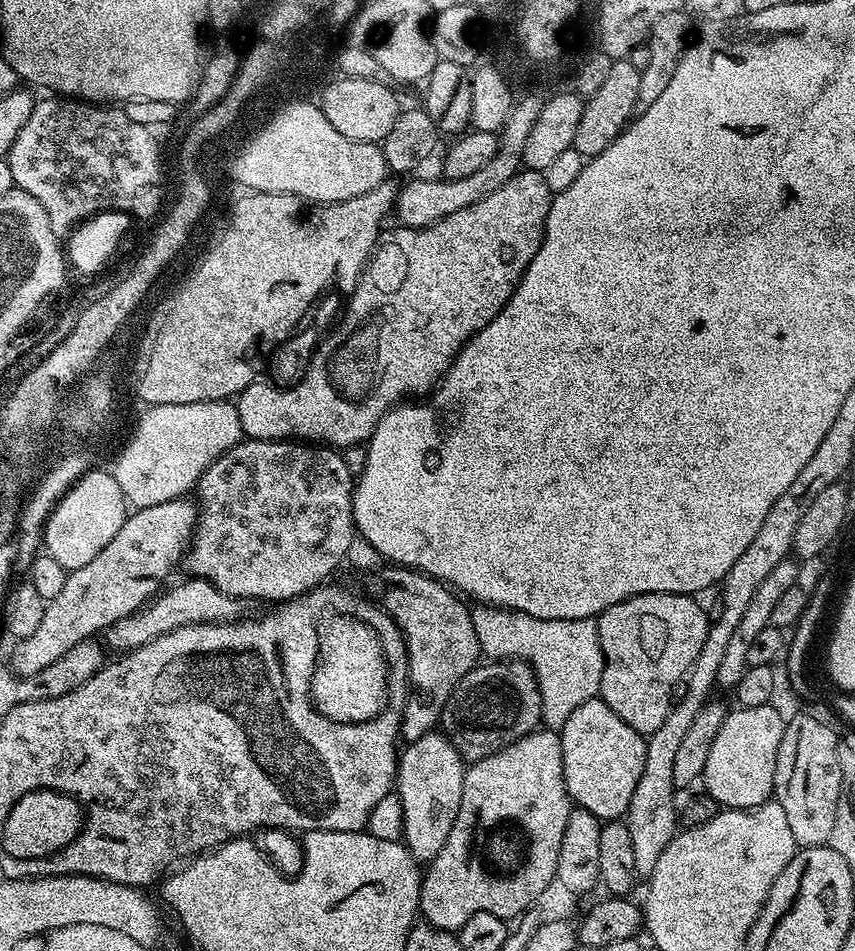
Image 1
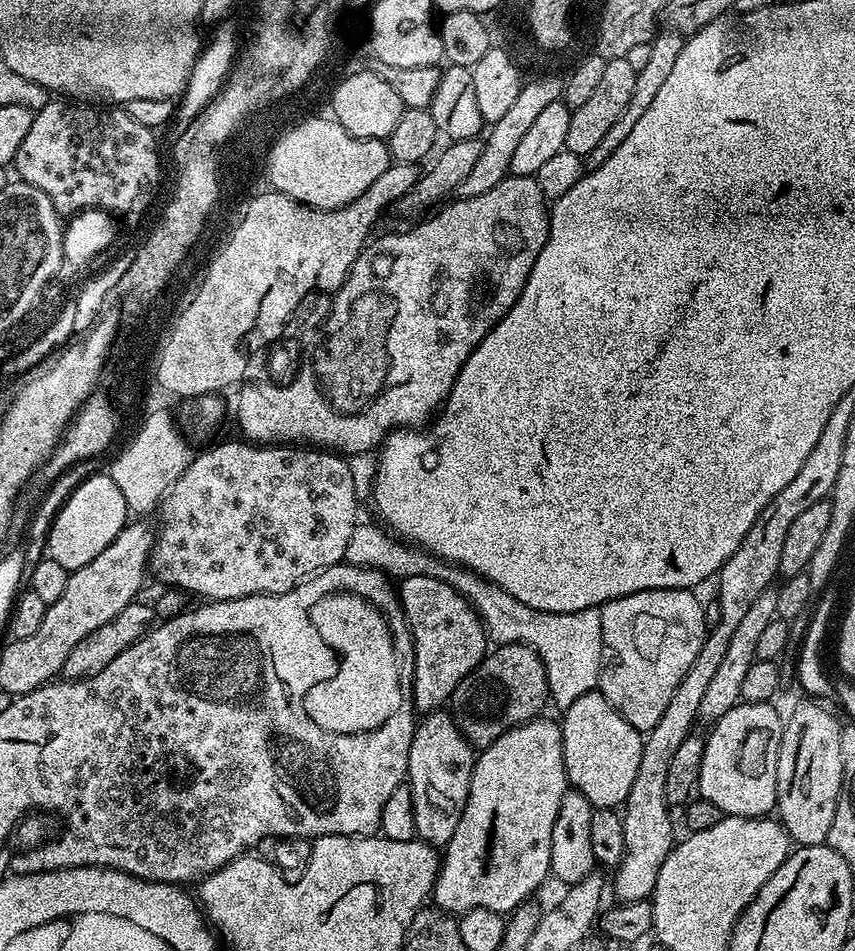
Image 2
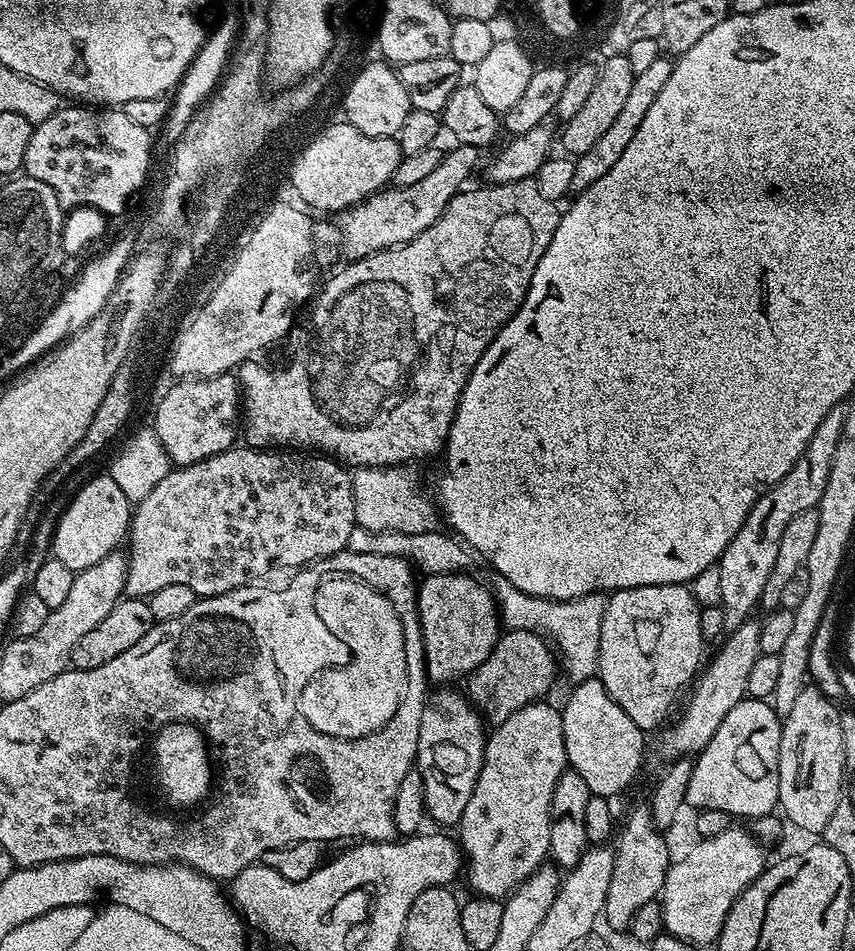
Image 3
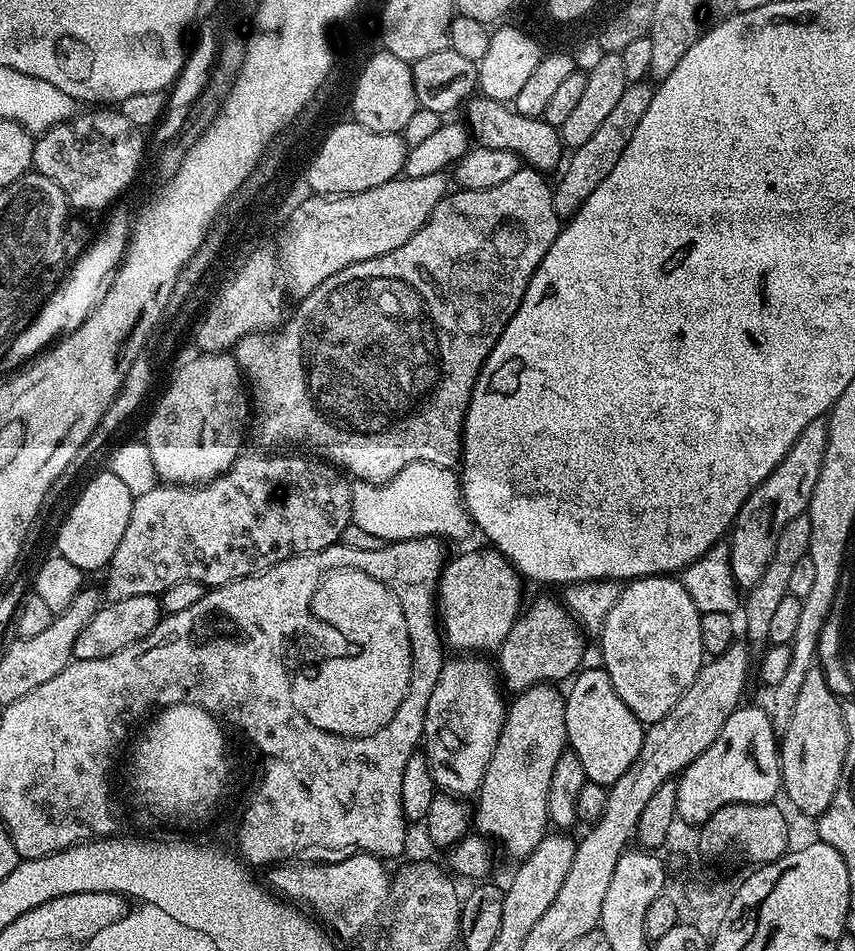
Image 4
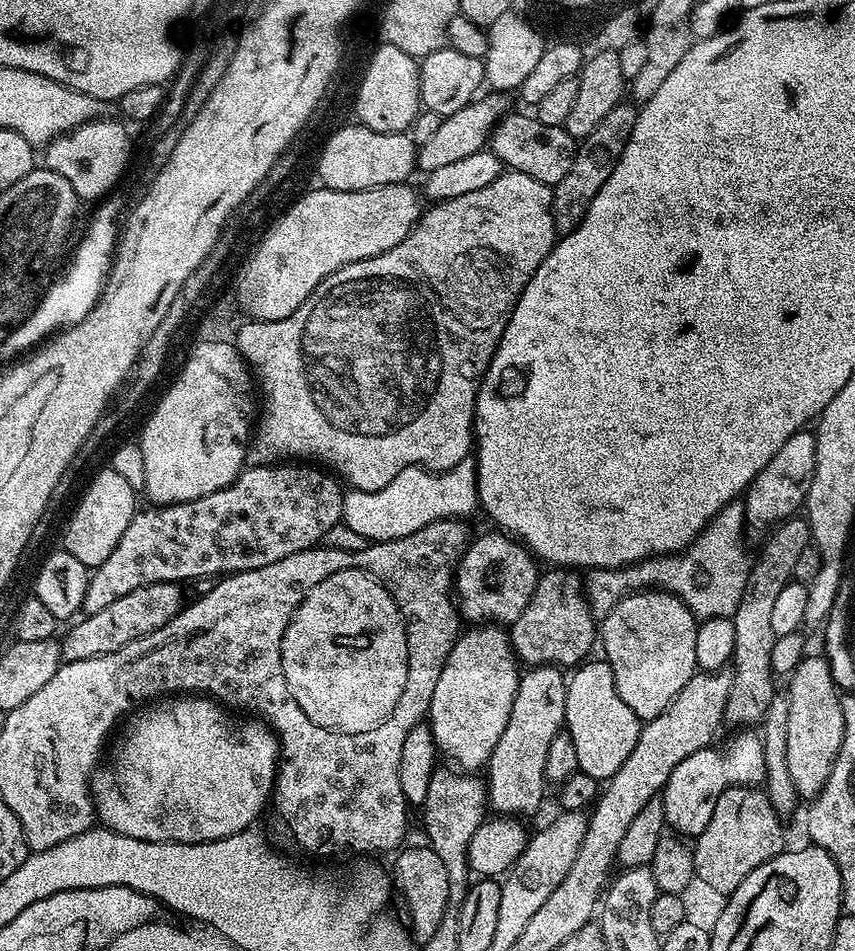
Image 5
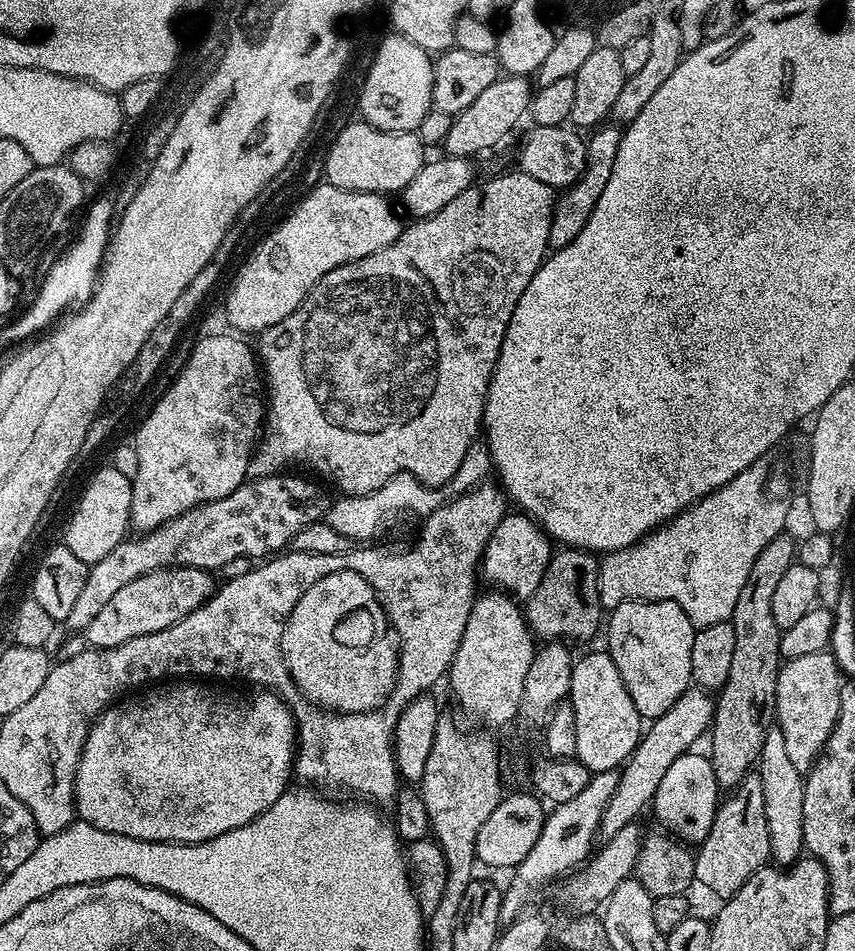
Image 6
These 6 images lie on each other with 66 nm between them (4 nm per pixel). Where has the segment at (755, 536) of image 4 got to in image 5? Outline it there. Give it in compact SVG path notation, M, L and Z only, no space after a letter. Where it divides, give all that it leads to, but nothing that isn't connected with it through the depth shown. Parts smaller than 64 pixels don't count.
M801 430L790 434L782 442L782 450L766 462L766 466L752 481L746 492L748 502L744 504L746 516L752 520L772 520L788 518L801 511L808 494L808 483L814 478L814 458L816 457L816 437L811 431Z

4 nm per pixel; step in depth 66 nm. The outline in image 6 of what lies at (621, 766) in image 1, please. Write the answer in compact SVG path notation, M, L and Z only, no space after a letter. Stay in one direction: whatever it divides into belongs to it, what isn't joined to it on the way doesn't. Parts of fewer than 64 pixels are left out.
M607 651L588 652L573 663L570 699L574 706L575 759L587 766L592 774L619 769L640 741L642 717L618 674L618 666L614 666Z

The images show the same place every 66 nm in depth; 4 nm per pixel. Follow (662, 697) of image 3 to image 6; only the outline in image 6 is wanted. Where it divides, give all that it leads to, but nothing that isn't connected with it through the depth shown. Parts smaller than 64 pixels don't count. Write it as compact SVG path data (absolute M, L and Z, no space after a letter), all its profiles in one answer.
M627 600L617 606L617 608L611 609L609 618L606 620L606 632L608 628L608 645L606 645L606 651L610 659L614 662L614 666L618 666L618 674L622 676L622 682L632 701L634 706L638 710L638 714L645 721L651 722L658 719L662 714L666 714L666 710L670 710L670 706L674 706L674 702L678 702L678 698L682 698L682 694L693 683L691 674L691 651L693 649L694 636L697 632L697 628L692 625L690 618L686 618L686 610L682 610L682 606L678 606L673 600Z

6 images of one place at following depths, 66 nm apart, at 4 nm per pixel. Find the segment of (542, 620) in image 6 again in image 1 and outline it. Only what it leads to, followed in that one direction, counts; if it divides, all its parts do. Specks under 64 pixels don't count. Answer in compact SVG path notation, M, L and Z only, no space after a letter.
M497 660L472 668L456 683L456 688L444 704L439 727L464 761L475 762L518 742L518 738L537 731L541 724L542 698L532 667L523 660Z

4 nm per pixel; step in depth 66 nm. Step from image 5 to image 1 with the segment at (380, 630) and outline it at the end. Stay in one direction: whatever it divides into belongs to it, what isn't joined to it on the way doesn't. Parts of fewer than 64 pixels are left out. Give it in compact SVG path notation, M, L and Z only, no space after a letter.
M338 622L324 634L324 648L328 652L317 674L319 680L314 686L316 705L313 708L331 721L343 724L360 724L381 715L385 709L386 658L378 654L374 638L360 626Z

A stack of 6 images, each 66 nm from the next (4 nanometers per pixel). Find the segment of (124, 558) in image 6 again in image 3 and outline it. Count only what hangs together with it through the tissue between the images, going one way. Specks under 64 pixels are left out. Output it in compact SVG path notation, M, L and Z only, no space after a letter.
M233 446L224 452L208 456L193 464L173 467L162 478L154 490L134 504L132 522L128 525L126 537L126 559L128 573L124 583L124 596L128 598L152 598L155 592L163 588L189 588L197 592L197 597L226 594L235 588L244 588L248 584L263 581L267 572L276 572L279 568L299 570L317 560L327 560L348 548L350 530L358 527L354 514L354 494L352 493L352 472L343 463L323 454L305 454L300 450L261 450L247 446Z

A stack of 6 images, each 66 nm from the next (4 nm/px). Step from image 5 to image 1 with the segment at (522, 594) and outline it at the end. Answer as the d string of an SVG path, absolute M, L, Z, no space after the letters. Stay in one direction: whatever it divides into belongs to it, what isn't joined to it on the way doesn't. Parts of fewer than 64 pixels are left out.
M399 566L389 569L380 580L381 586L384 587L382 603L391 623L400 624L401 630L404 631L404 648L408 651L408 701L405 702L404 712L402 711L400 716L400 736L411 742L422 738L439 725L440 715L449 694L468 671L477 667L482 653L478 638L474 638L474 622L469 605L464 605L465 601L453 589L424 575L423 572Z

